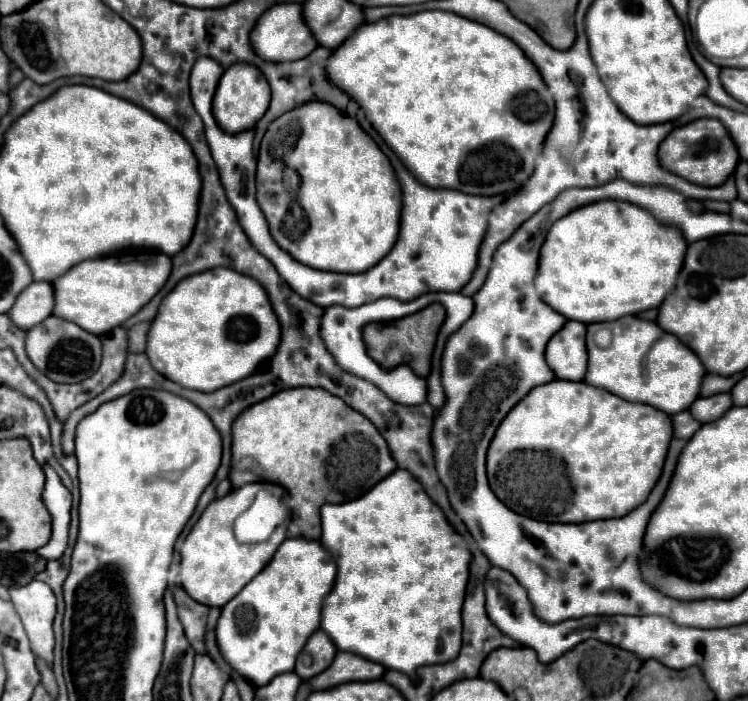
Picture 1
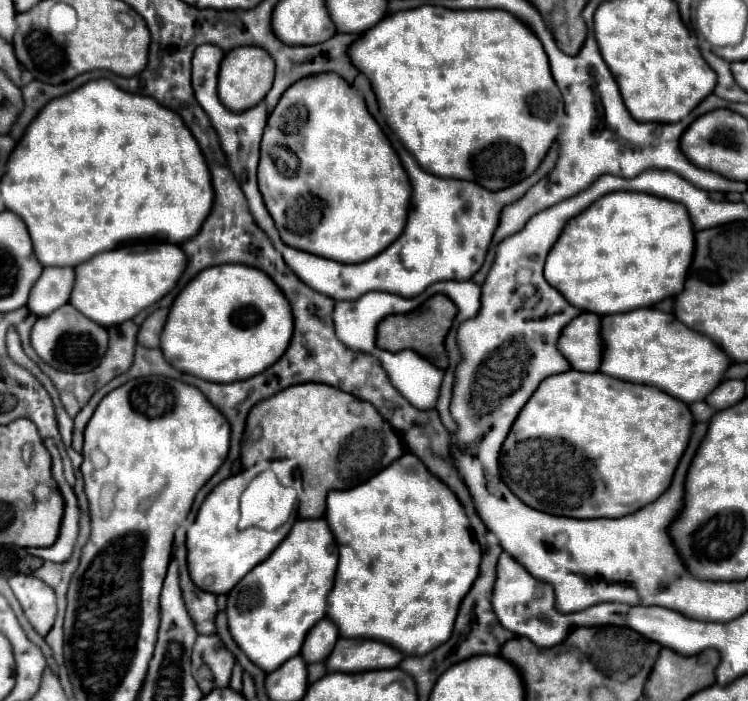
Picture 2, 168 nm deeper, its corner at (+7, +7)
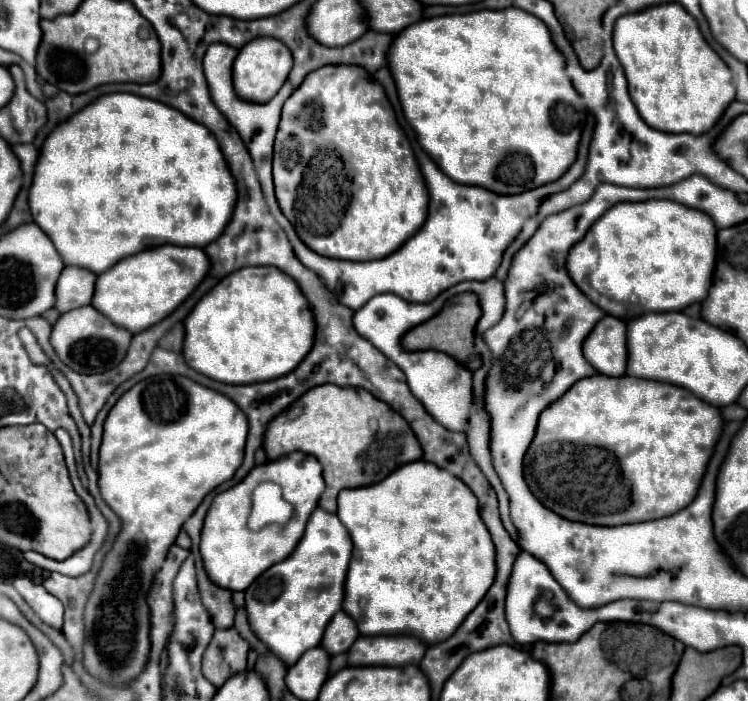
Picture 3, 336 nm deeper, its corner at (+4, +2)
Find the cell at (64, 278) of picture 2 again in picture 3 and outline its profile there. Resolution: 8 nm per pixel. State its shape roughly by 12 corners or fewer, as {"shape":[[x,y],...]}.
{"shape":[[67,266],[55,286],[55,310],[87,306],[93,274]]}

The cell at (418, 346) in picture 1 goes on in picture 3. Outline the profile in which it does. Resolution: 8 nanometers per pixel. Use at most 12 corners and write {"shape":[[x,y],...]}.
{"shape":[[457,294],[401,338],[405,350],[445,352],[469,370],[481,366],[473,328],[481,308]]}

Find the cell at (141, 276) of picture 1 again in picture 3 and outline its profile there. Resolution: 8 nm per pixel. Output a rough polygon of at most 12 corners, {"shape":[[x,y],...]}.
{"shape":[[149,248],[97,274],[91,306],[131,334],[205,278],[201,248]]}

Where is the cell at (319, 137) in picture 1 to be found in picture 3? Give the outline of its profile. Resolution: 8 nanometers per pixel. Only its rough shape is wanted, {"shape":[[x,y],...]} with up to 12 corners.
{"shape":[[323,66],[275,136],[313,252],[389,256],[427,218],[413,148],[359,66]]}

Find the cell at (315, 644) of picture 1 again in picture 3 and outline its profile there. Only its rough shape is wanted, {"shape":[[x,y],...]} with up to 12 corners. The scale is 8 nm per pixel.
{"shape":[[337,612],[325,628],[321,648],[343,654],[357,640],[355,622]]}

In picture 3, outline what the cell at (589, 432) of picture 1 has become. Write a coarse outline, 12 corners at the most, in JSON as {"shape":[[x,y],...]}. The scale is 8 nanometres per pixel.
{"shape":[[595,374],[541,412],[523,476],[597,526],[695,498],[719,408]]}

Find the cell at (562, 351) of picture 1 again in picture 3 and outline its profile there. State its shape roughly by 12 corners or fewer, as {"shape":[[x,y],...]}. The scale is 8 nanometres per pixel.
{"shape":[[601,318],[583,342],[605,376],[625,374],[625,322]]}

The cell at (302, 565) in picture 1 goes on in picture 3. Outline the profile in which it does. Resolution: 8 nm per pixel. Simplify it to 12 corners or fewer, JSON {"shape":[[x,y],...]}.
{"shape":[[315,508],[289,558],[245,590],[289,668],[341,610],[351,538]]}

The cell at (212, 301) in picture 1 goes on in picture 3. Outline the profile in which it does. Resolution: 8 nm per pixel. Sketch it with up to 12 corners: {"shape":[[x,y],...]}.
{"shape":[[273,266],[225,276],[183,320],[187,366],[225,384],[287,374],[313,314]]}

